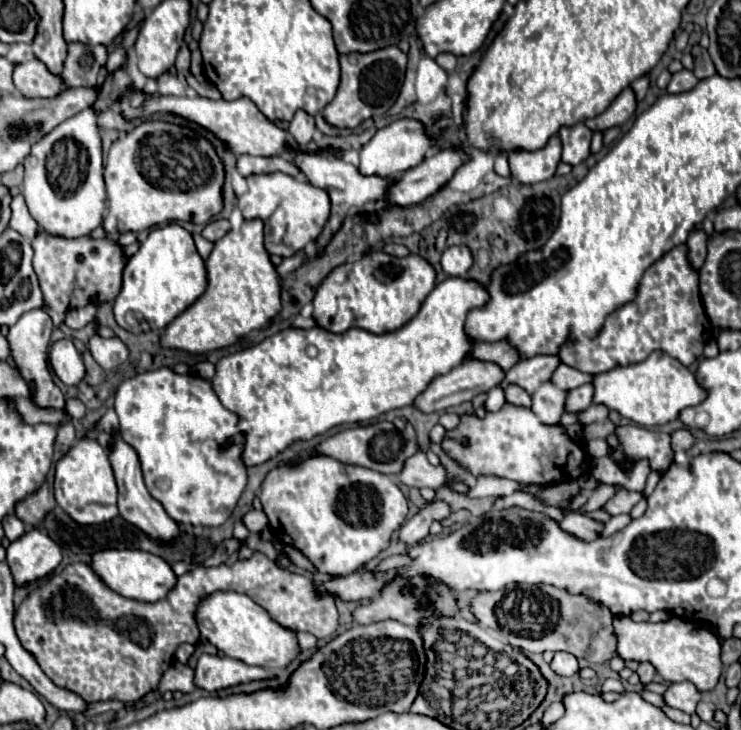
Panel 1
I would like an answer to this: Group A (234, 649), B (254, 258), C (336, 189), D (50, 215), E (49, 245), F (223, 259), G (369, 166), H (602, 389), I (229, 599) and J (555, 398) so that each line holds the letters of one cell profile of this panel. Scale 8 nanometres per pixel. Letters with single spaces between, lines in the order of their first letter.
A I
B F
C
D
E
G
H
J

